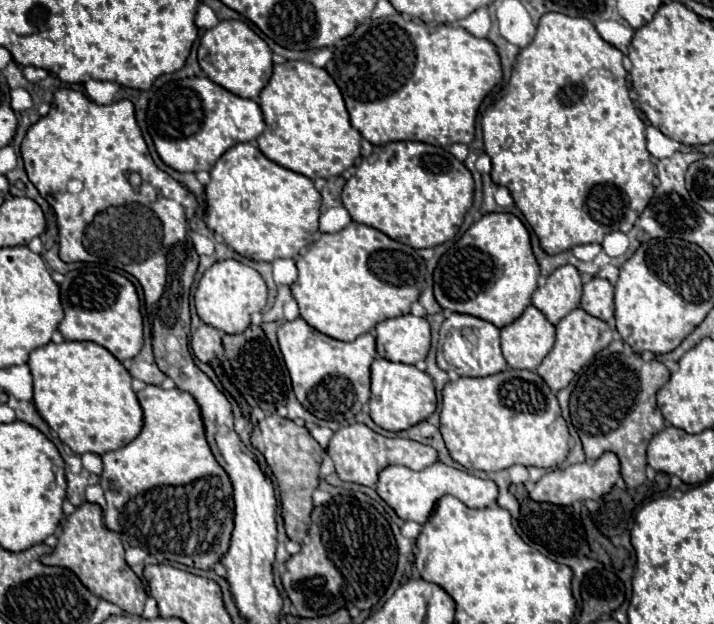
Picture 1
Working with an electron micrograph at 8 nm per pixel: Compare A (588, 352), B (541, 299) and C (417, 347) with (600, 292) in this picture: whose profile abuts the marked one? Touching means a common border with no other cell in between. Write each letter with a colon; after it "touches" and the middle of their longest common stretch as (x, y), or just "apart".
A: touches (591, 314)
B: touches (582, 292)
C: apart

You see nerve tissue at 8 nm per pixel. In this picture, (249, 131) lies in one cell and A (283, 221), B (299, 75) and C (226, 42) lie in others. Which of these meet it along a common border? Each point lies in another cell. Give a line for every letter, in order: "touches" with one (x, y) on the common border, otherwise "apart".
A: touches (227, 150)
B: touches (263, 119)
C: touches (229, 90)

